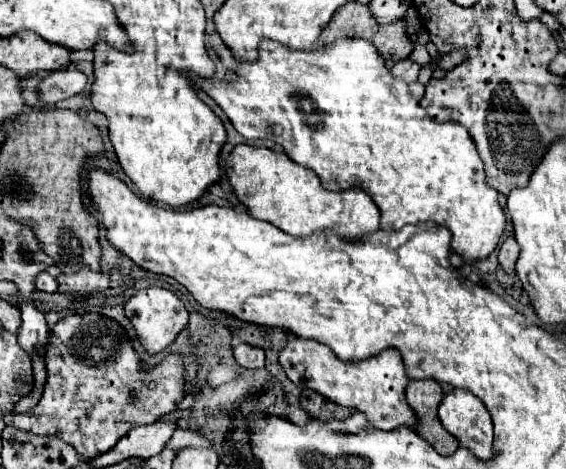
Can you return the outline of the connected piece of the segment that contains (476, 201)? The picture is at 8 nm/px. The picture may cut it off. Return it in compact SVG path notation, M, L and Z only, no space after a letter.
M348 38L348 40L336 40L336 44L330 46L318 46L312 50L290 50L284 48L282 44L264 40L264 44L260 46L260 58L252 64L246 62L238 62L238 70L232 82L214 82L214 80L204 80L204 78L194 78L196 84L216 100L216 104L224 110L224 114L228 116L228 120L232 122L232 126L236 128L238 134L242 134L244 138L252 140L252 138L270 138L276 144L280 144L284 148L284 152L300 166L310 168L312 172L316 172L316 176L320 176L320 182L326 190L330 192L342 192L342 190L350 190L350 188L360 188L364 190L374 204L380 210L380 228L382 230L400 230L406 224L416 224L416 222L434 222L438 226L444 226L452 232L452 240L450 240L450 248L452 252L456 252L458 256L462 256L464 262L472 264L478 260L486 260L498 246L500 236L504 232L504 212L498 204L498 192L486 186L484 180L484 170L482 170L482 160L478 156L476 144L470 138L468 130L460 124L438 124L434 122L424 108L420 108L420 104L412 98L412 94L408 92L408 84L406 82L398 82L394 80L394 76L390 74L390 70L384 66L384 60L380 60L376 48L372 48L372 44L368 40L356 40L356 38Z

